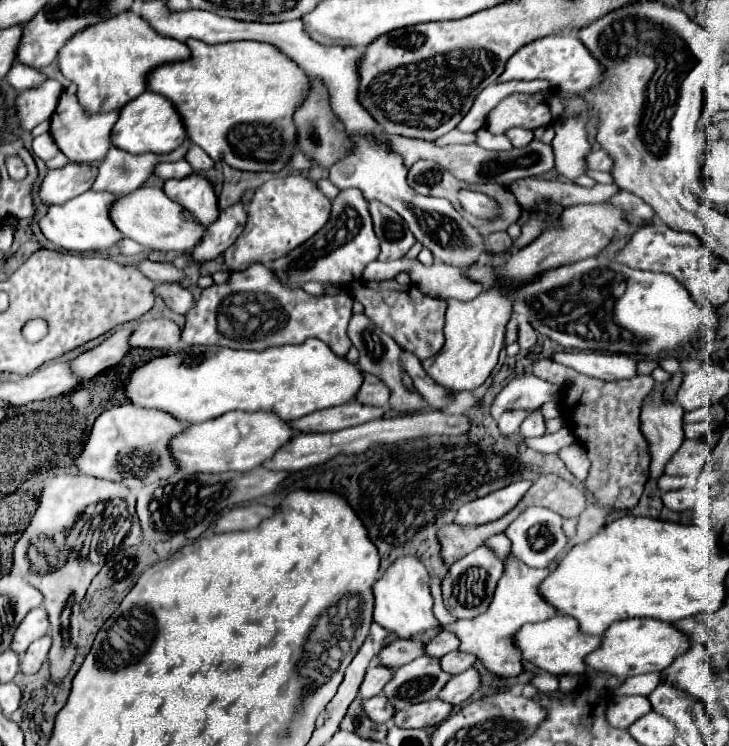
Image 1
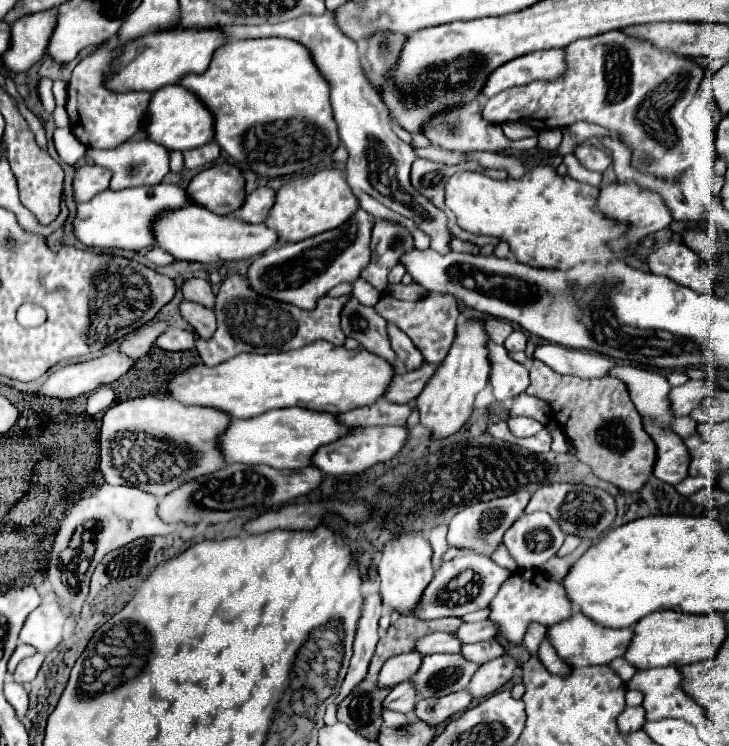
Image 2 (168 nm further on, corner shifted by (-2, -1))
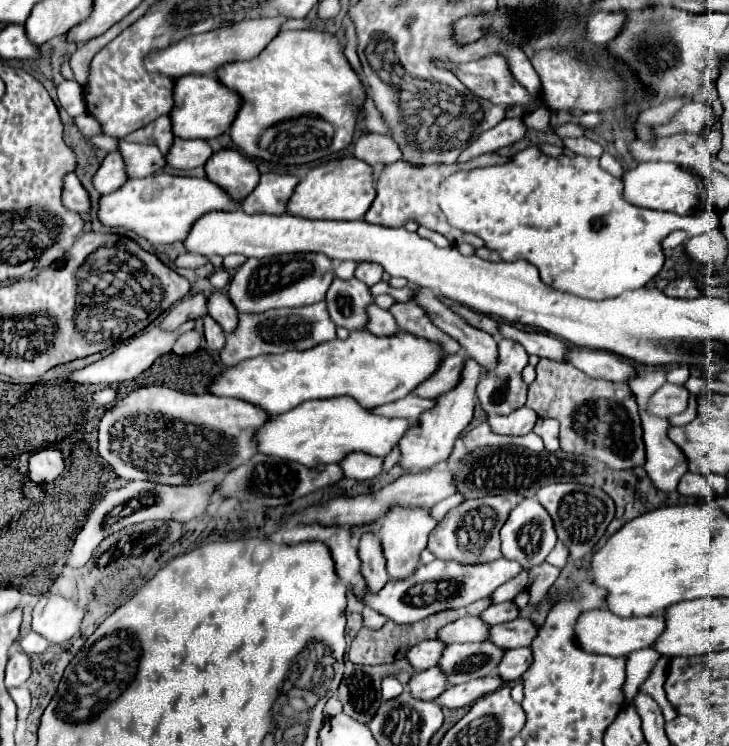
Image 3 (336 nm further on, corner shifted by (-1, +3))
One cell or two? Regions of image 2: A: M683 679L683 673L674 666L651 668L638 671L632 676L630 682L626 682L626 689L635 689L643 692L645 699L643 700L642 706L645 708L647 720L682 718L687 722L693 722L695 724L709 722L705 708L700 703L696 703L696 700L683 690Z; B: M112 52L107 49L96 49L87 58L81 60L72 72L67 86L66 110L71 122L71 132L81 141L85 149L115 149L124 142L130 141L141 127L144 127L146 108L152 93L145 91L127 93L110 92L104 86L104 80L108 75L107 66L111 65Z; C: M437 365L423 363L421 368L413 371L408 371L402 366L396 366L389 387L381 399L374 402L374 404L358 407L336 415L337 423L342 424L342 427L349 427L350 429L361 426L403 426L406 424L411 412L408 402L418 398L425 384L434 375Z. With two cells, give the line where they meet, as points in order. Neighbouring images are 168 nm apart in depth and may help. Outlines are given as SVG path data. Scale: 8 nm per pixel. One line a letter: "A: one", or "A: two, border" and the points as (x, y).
A: one
B: one
C: two, border (382, 397), (394, 403), (407, 404)

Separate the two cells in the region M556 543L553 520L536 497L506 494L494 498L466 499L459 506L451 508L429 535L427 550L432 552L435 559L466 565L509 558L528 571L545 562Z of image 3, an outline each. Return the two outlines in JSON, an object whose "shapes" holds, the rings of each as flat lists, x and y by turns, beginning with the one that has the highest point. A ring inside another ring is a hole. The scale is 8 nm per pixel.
{"shapes":[[[506,494,494,498,466,499,459,506,451,508,429,535,427,550,435,559,455,561,456,563,474,565,492,563,502,557,500,530,506,523,508,515,517,504,524,500,521,494]],[[524,497,524,500,510,511,510,515,508,515,506,523,502,526,499,536,502,557,515,560,517,564,523,566,527,571,529,568,531,569,545,562,546,557,557,543,553,520,548,511,544,509,544,506,536,500,536,497]]]}

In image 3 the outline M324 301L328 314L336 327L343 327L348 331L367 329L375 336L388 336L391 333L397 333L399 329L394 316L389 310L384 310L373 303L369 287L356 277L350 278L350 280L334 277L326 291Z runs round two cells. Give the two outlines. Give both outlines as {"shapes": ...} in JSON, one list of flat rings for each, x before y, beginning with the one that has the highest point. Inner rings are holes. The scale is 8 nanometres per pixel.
{"shapes":[[[334,277,324,301,336,327,343,327,348,331,365,329,365,309,373,303,373,298,369,287,361,280,357,280,356,277,350,280]],[[370,303,365,309,367,323,365,329,375,336,388,336,397,333,399,326,389,310,380,308,375,303]]]}

